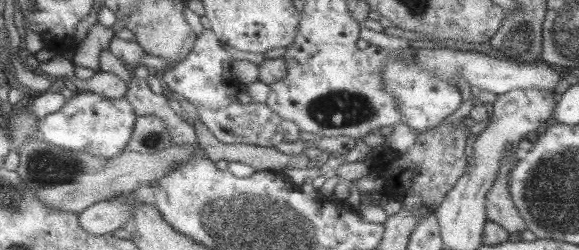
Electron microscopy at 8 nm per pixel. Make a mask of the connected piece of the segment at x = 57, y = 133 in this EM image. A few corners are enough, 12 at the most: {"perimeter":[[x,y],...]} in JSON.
{"perimeter":[[76,92],[41,118],[55,146],[114,159],[138,111],[128,96]]}

